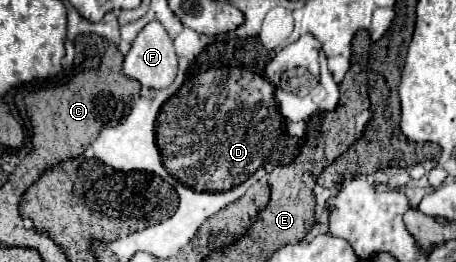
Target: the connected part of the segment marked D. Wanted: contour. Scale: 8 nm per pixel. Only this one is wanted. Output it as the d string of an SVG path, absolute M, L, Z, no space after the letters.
M219 68L191 78L171 96L157 118L157 146L165 168L185 186L197 192L231 190L245 182L269 156L277 136L281 134L283 116L273 98L275 86L269 80L241 68Z

